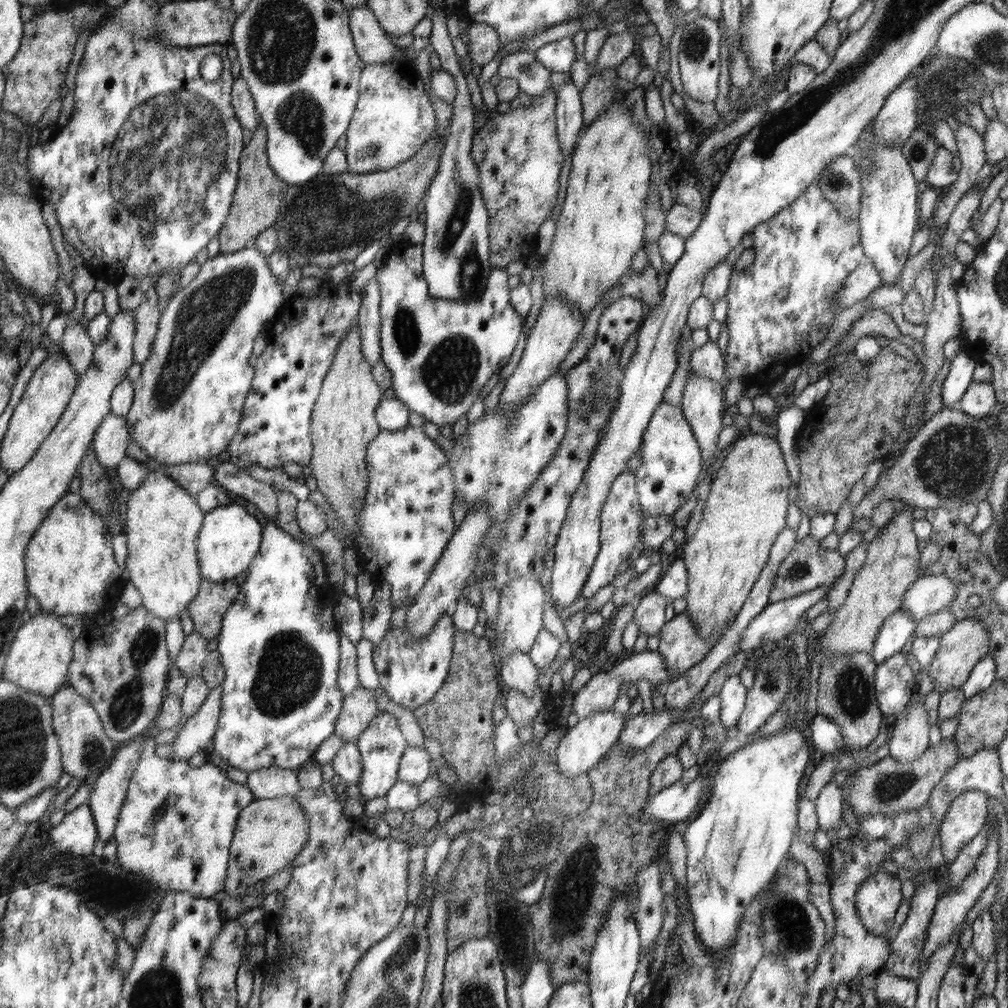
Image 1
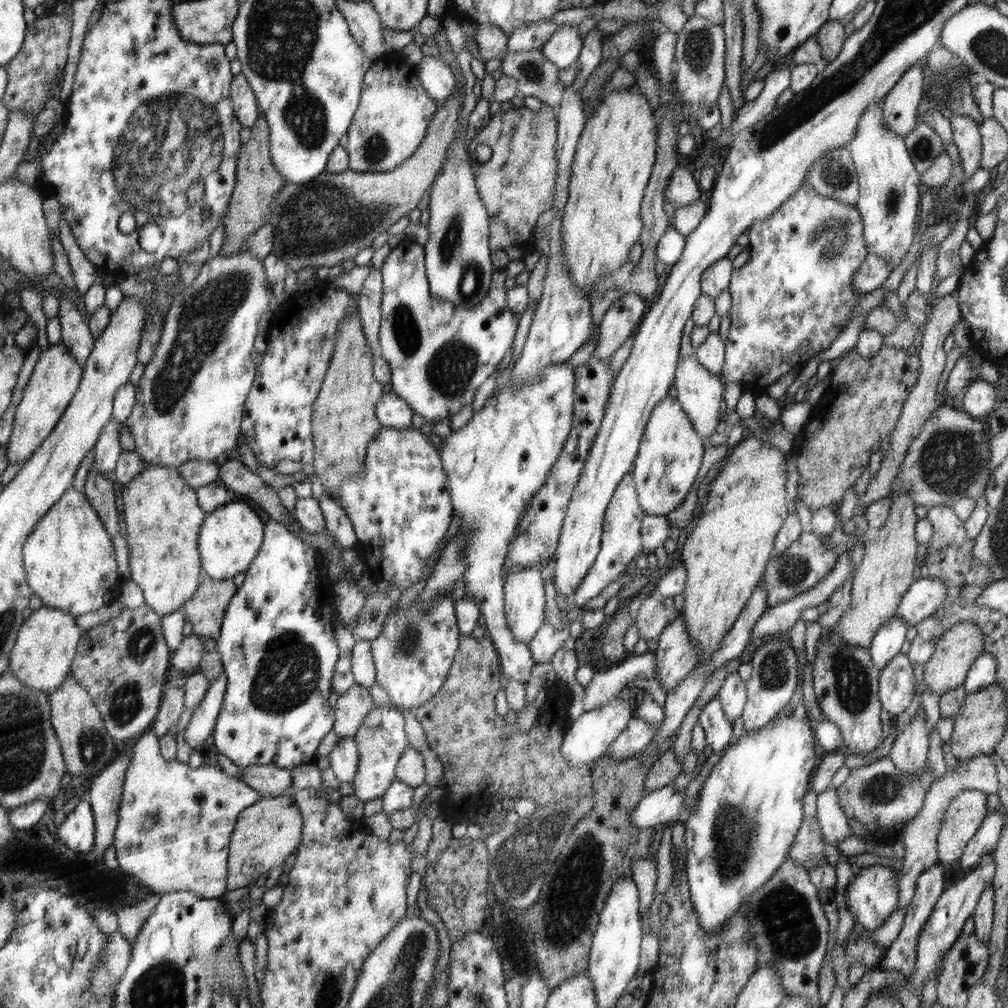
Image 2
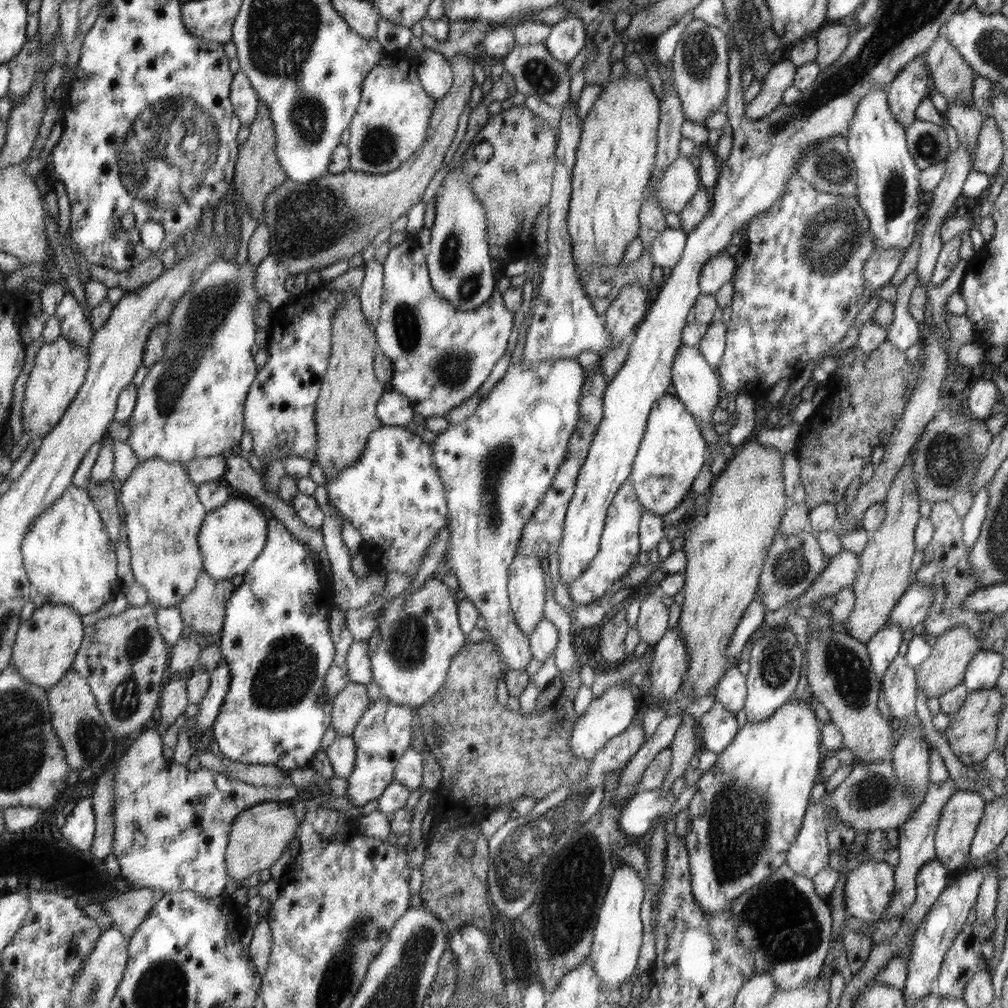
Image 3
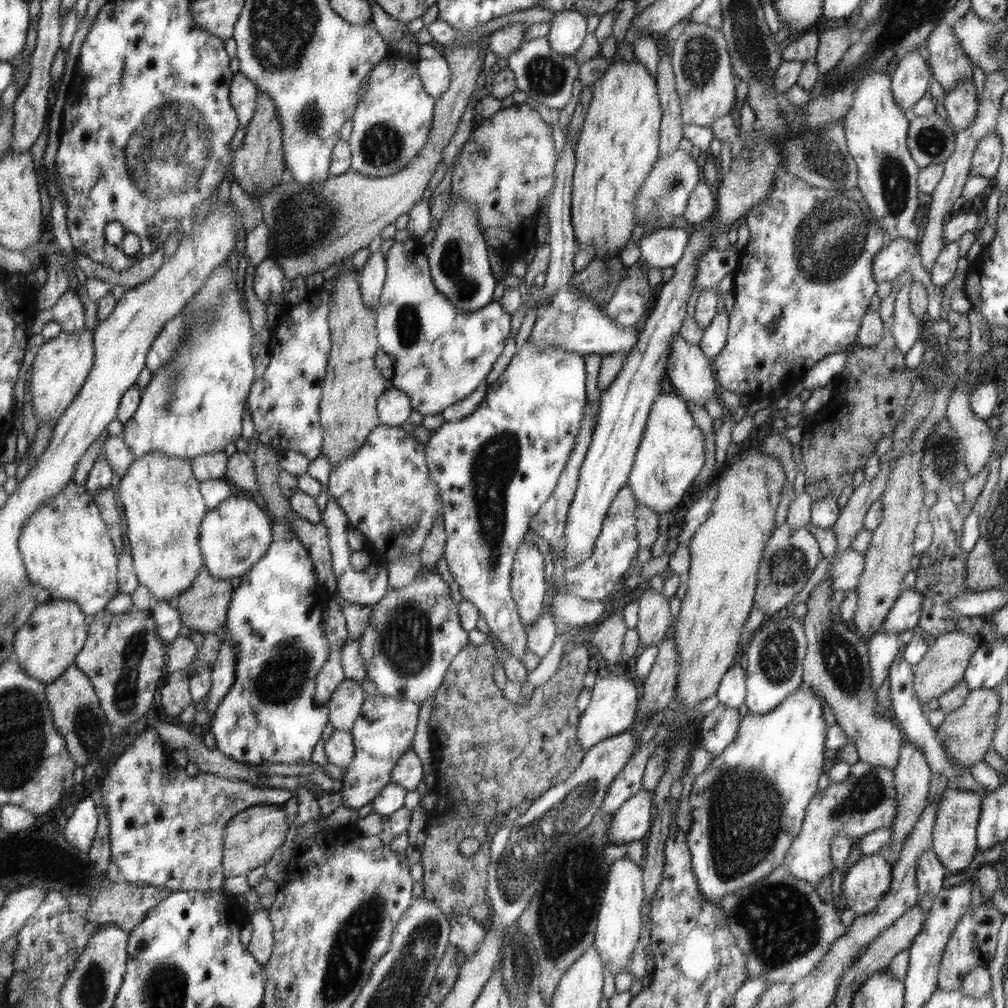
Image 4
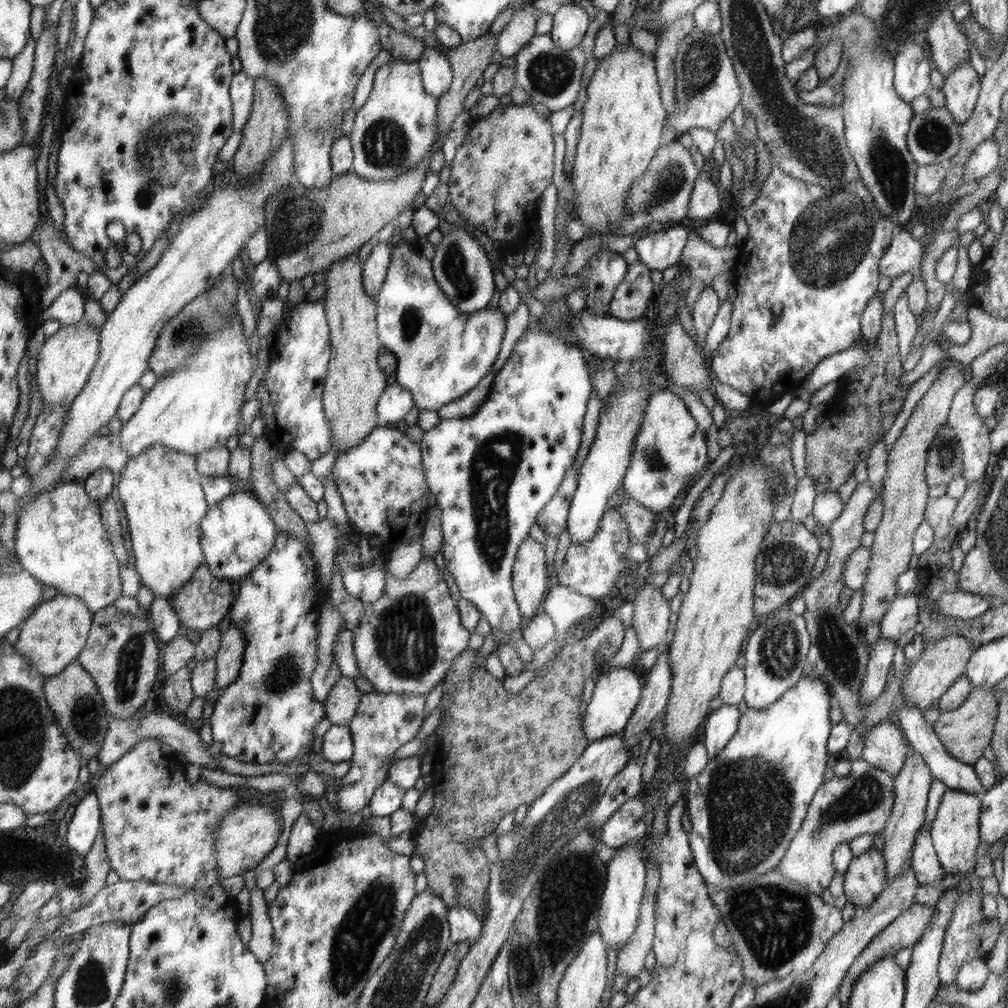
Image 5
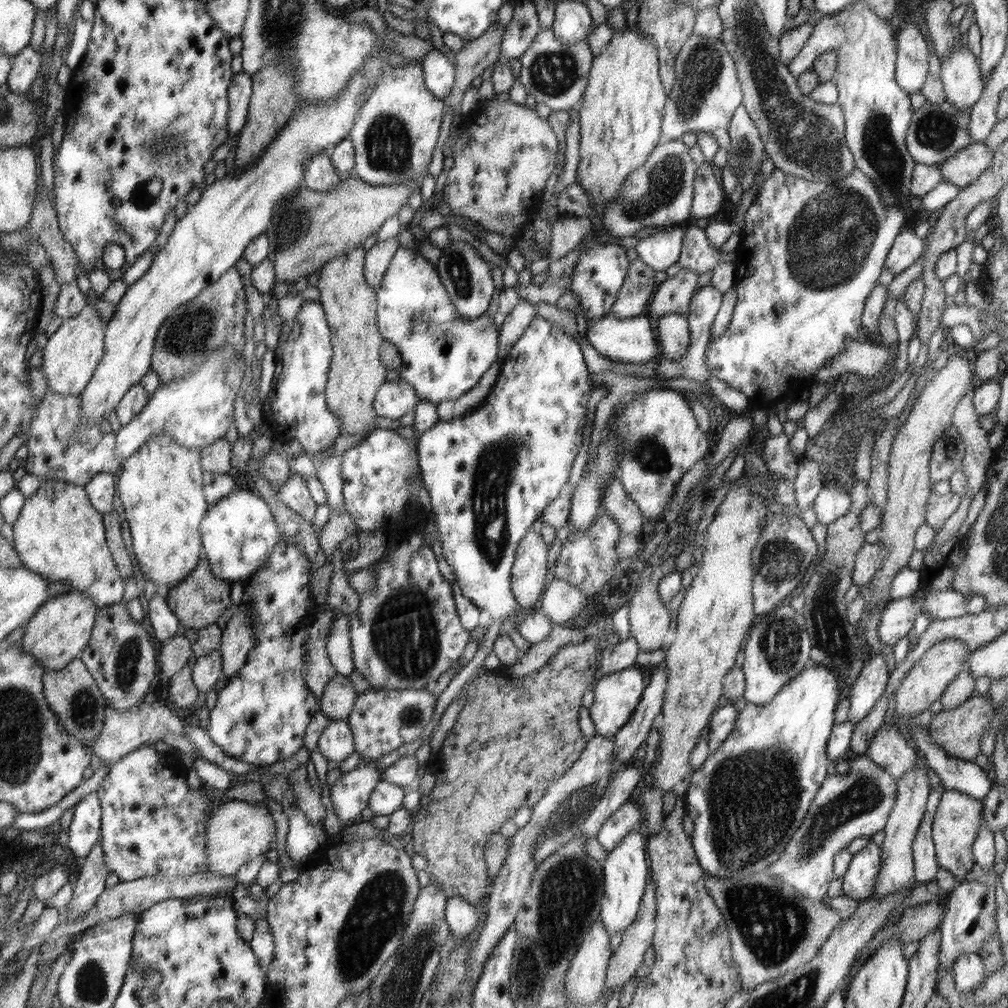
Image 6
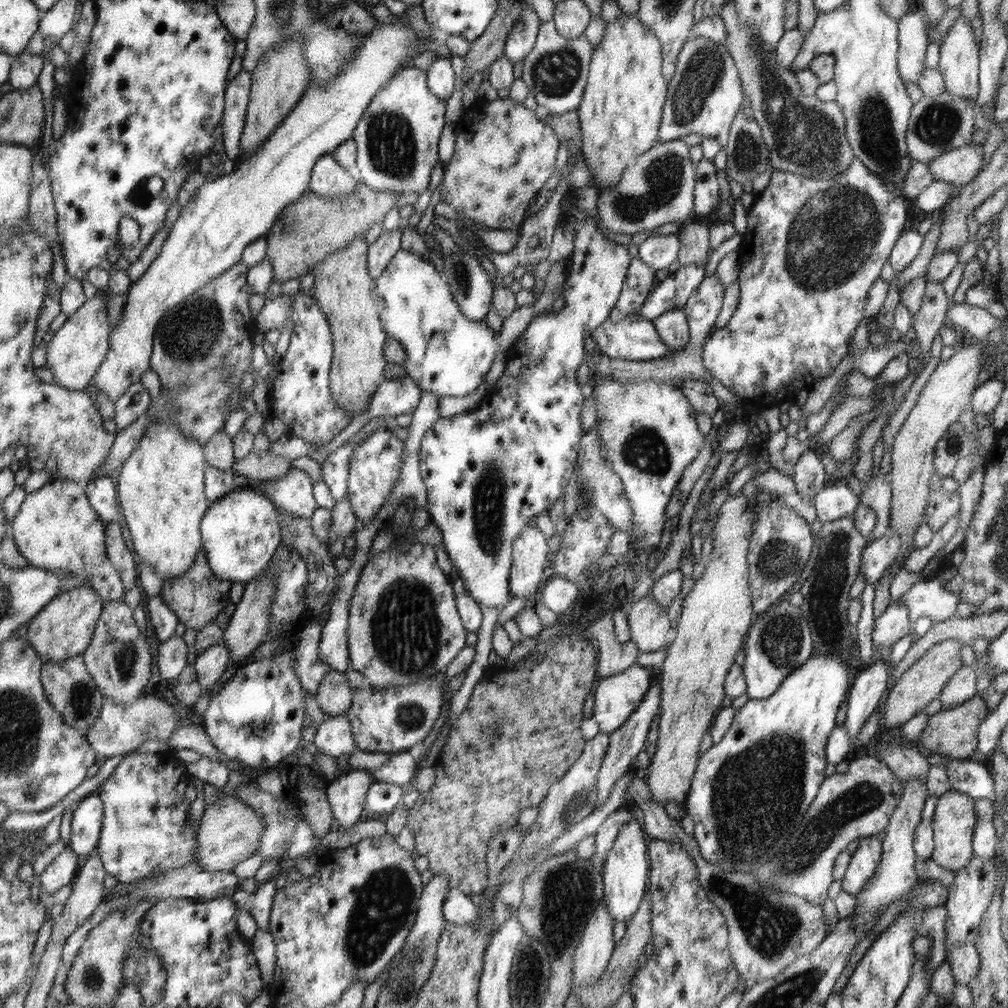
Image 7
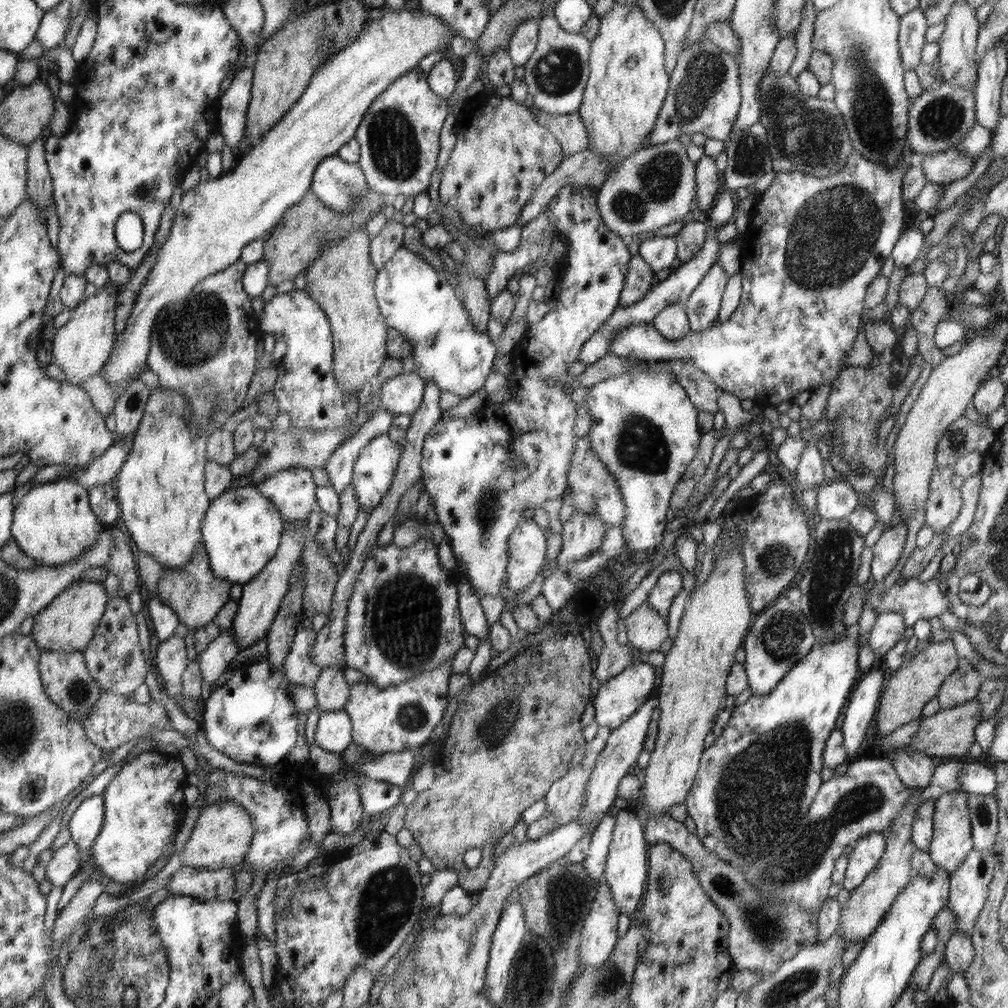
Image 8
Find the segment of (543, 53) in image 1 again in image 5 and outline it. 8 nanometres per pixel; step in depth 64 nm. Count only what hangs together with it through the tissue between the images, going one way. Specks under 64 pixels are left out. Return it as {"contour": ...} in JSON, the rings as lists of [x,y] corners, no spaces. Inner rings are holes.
{"contour":[[[568,3],[552,15],[553,24],[549,33],[559,48],[571,50],[581,44],[590,24],[590,16],[586,12],[584,7]]]}

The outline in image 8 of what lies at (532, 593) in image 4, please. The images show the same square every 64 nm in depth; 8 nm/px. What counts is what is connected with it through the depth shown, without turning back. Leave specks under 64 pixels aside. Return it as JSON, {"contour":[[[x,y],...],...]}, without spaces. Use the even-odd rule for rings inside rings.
{"contour":[[[525,518],[508,540],[510,561],[505,585],[519,593],[536,580],[546,560],[546,534],[535,521]]]}

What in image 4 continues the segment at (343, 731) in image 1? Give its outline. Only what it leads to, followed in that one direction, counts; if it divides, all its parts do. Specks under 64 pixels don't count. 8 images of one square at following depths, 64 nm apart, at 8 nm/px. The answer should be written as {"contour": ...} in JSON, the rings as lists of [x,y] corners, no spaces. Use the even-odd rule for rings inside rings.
{"contour":[[[346,677],[326,704],[329,707],[329,723],[335,729],[352,729],[361,716],[365,700],[360,684]]]}

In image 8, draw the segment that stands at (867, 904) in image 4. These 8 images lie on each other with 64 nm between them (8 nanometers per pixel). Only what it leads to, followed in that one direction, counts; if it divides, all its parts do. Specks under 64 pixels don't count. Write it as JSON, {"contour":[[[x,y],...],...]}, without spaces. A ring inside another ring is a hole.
{"contour":[[[882,833],[866,834],[855,841],[854,849],[848,855],[848,866],[842,883],[844,889],[851,892],[862,885],[862,882],[877,869],[887,844],[888,838]]]}

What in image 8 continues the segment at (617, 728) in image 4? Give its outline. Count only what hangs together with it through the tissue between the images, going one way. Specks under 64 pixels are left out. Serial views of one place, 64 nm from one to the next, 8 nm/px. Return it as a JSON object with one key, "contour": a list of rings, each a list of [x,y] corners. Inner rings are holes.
{"contour":[[[634,660],[621,674],[599,686],[593,700],[595,721],[599,727],[608,727],[612,730],[618,728],[638,712],[638,709],[650,699],[650,694],[654,694],[654,690],[656,690],[654,666],[641,660]]]}

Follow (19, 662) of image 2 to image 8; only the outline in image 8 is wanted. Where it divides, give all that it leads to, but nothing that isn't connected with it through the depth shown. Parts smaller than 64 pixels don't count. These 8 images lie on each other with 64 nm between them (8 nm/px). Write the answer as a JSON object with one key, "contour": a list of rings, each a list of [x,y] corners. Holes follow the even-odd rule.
{"contour":[[[102,582],[73,583],[52,604],[42,609],[37,617],[33,618],[30,635],[41,647],[41,651],[84,652],[88,648],[89,642],[93,640],[94,633],[101,624],[101,618],[105,616],[109,599],[109,593]]]}

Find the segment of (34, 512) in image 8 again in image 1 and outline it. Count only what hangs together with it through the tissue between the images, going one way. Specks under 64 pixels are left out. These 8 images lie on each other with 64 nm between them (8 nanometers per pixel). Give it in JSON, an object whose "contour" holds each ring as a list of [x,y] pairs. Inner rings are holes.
{"contour":[[[68,492],[50,509],[35,537],[24,550],[24,569],[30,595],[40,603],[40,610],[58,616],[95,615],[112,611],[120,598],[126,578],[116,564],[111,539],[104,518],[85,501],[81,494]]]}

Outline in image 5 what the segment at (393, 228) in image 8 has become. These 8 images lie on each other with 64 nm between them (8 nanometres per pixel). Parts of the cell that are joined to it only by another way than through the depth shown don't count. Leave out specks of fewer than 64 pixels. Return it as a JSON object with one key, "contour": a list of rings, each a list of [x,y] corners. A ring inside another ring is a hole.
{"contour":[[[390,240],[377,243],[364,262],[364,285],[370,297],[377,298],[384,284],[394,246]]]}

